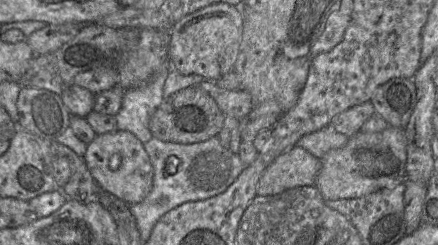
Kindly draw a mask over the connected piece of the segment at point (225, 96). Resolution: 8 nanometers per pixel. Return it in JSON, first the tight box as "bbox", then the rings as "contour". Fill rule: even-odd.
{"bbox":[198,80,254,119],"contour":[[[211,80],[202,81],[198,86],[215,100],[225,116],[241,119],[254,108],[252,97],[245,90],[227,90]]]}

